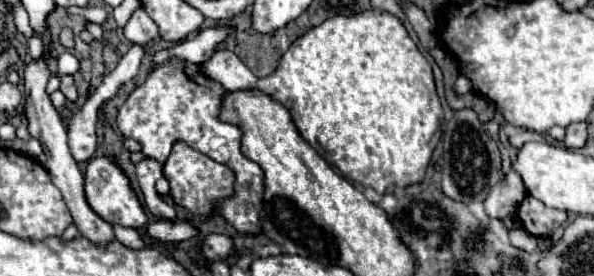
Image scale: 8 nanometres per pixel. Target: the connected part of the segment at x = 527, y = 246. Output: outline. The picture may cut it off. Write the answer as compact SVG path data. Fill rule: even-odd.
M509 230L509 238L511 238L511 244L517 246L517 248L523 248L525 252L535 252L539 250L537 248L537 240L525 232L525 230Z

